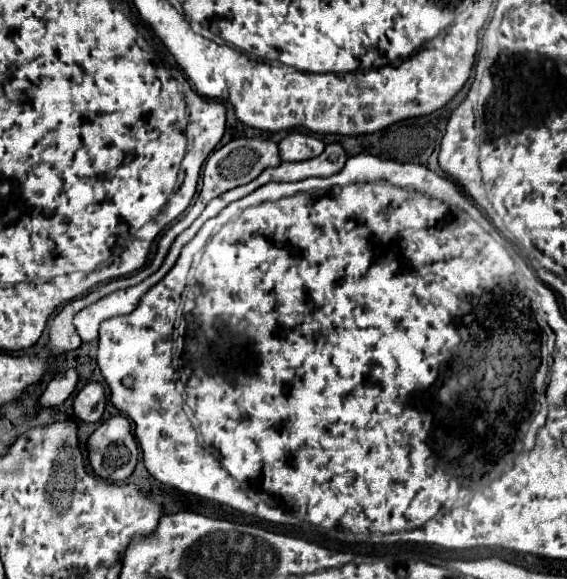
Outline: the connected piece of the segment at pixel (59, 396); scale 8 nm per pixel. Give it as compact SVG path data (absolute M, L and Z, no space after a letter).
M66 369L62 373L58 373L46 387L46 391L40 397L40 407L56 407L60 403L64 403L70 393L76 389L78 383L78 373L76 369Z

